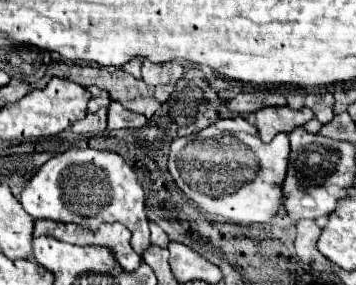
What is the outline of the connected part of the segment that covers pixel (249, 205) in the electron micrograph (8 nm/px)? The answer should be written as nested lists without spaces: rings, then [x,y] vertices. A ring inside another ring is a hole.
[[[232,116],[226,120],[218,120],[216,124],[204,128],[202,132],[194,134],[194,136],[176,138],[172,142],[172,148],[168,154],[168,170],[174,176],[176,184],[182,188],[182,192],[186,192],[188,198],[192,198],[202,210],[230,218],[232,222],[248,224],[248,222],[268,222],[284,208],[282,182],[286,178],[288,160],[290,160],[288,134],[276,134],[272,142],[264,144],[258,138],[256,126],[246,122],[242,116]],[[222,134],[230,134],[230,138],[242,138],[242,142],[246,142],[246,146],[250,146],[250,150],[254,150],[254,158],[258,158],[258,174],[254,174],[254,178],[250,178],[250,182],[246,182],[246,186],[238,186],[238,190],[234,190],[234,194],[222,194],[222,198],[210,198],[210,194],[202,194],[202,190],[198,190],[198,186],[194,186],[194,182],[190,182],[190,178],[186,178],[186,170],[182,170],[182,158],[186,158],[186,150],[190,150],[190,146],[194,146],[194,142],[210,142],[210,138],[222,138]]]

